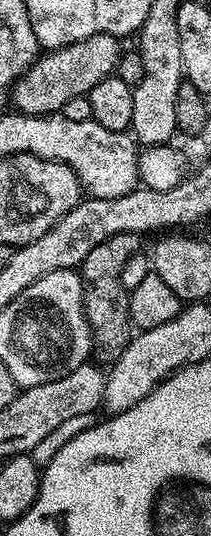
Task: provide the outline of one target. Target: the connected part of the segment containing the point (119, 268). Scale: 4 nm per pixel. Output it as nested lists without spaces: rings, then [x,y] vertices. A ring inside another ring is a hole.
[[[117,234],[104,244],[96,244],[88,256],[84,256],[80,267],[82,275],[82,303],[84,316],[88,320],[90,340],[96,351],[97,361],[102,364],[113,364],[124,352],[124,348],[132,337],[132,323],[130,321],[130,300],[128,291],[121,284],[121,273],[124,272],[126,262],[134,254],[139,253],[139,235]]]

